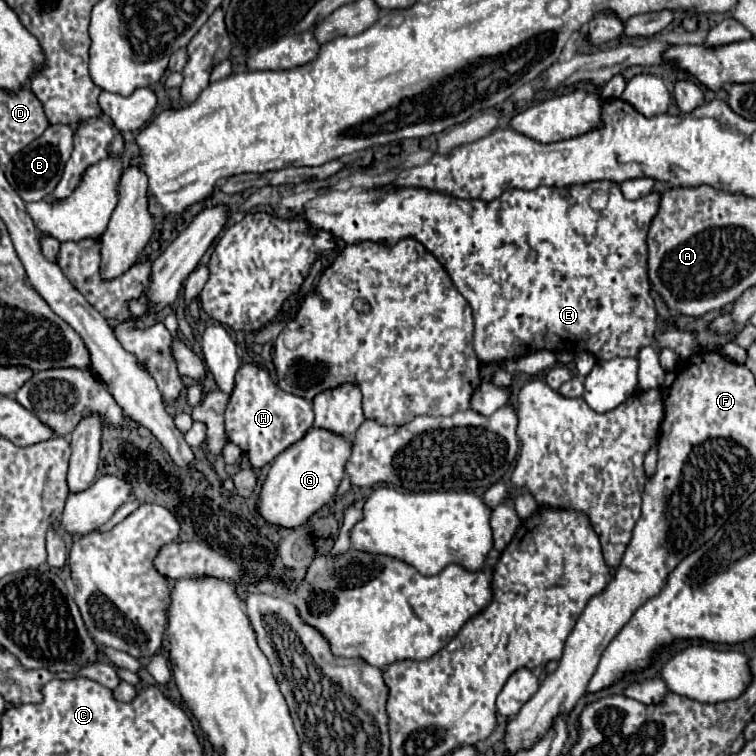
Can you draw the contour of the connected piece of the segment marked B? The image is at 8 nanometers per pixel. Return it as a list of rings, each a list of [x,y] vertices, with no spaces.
[[[51,124],[41,138],[33,140],[29,146],[25,146],[25,150],[21,150],[7,166],[5,166],[5,176],[9,180],[9,184],[19,192],[19,196],[25,202],[35,202],[35,200],[43,200],[47,194],[53,192],[53,188],[57,186],[57,182],[61,180],[65,162],[69,160],[73,152],[73,130],[65,124]]]

